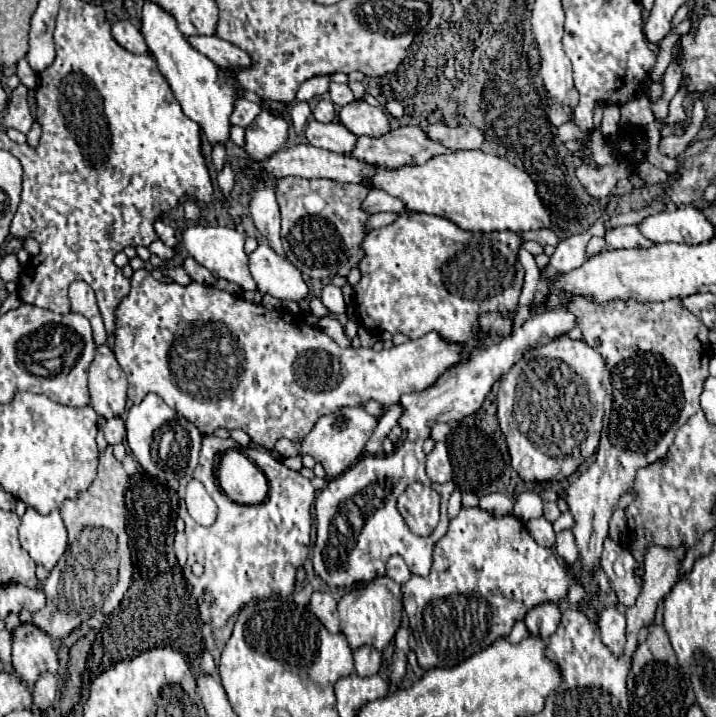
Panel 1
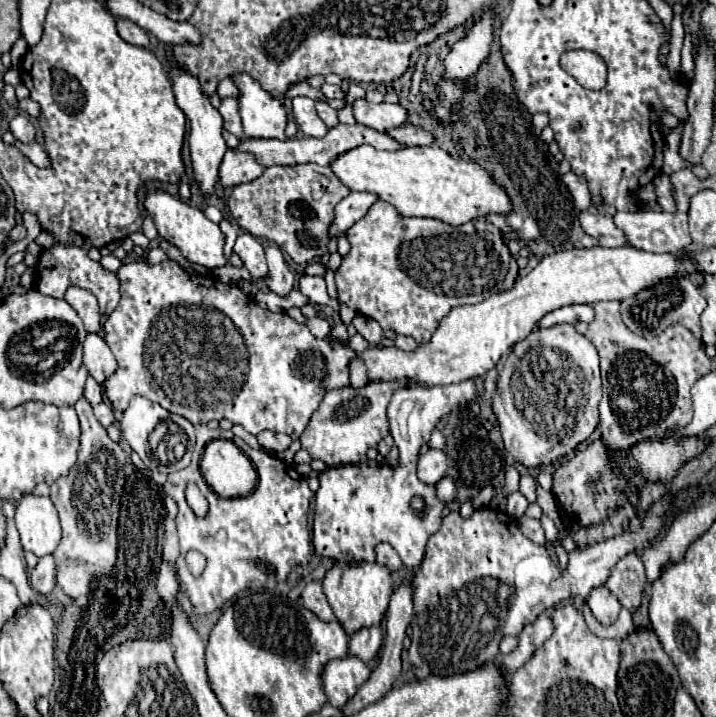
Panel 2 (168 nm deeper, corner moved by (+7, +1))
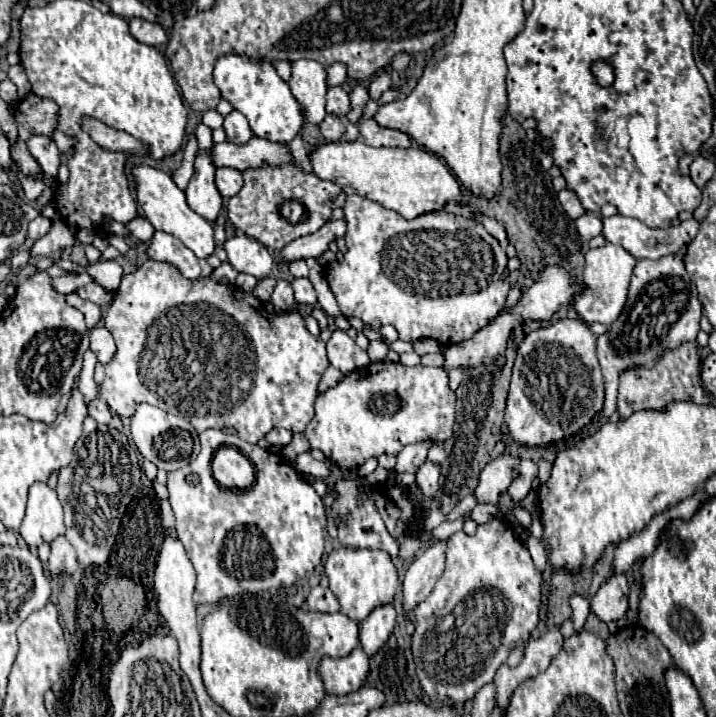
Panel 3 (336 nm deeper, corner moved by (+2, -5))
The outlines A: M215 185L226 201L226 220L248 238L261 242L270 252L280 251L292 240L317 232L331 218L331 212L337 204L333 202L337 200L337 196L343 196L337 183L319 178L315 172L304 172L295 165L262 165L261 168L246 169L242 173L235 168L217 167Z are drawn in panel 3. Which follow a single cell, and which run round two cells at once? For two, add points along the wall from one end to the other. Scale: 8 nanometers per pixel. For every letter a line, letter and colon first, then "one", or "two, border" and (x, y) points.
A: two, border (242, 173), (243, 183), (240, 188), (225, 200)

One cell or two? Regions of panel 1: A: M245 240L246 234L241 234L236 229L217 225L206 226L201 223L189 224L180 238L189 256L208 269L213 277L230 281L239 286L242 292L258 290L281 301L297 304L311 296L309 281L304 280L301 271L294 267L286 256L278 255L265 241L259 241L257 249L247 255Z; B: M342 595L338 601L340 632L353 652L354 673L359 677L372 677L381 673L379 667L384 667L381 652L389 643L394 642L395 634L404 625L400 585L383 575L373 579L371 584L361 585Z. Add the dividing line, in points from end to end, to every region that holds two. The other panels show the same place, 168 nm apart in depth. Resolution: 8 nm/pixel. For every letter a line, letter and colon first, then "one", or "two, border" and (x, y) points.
A: two, border (248, 255), (250, 274), (258, 289)
B: two, border (353, 652), (363, 645), (372, 646), (380, 652)

